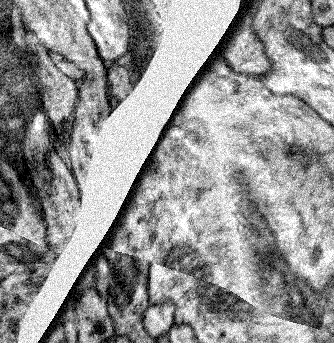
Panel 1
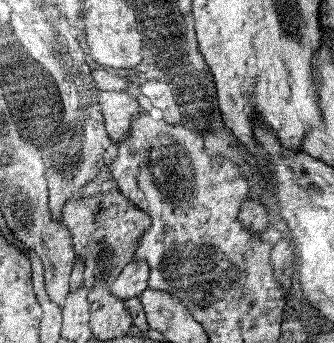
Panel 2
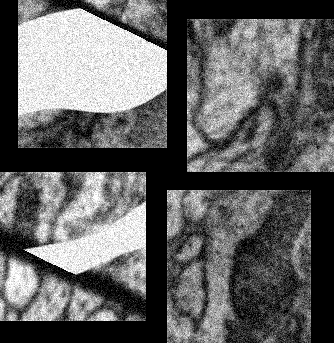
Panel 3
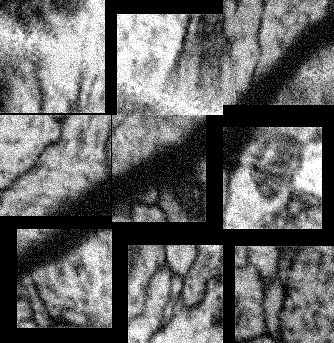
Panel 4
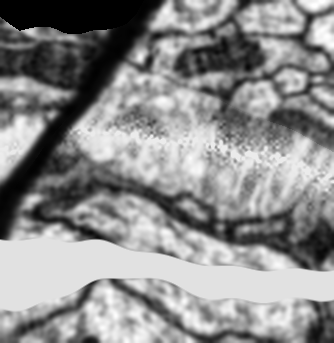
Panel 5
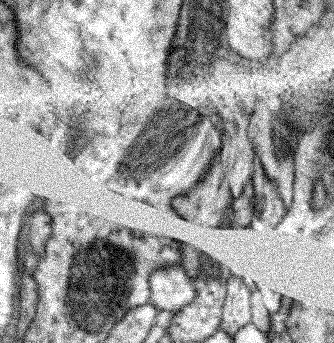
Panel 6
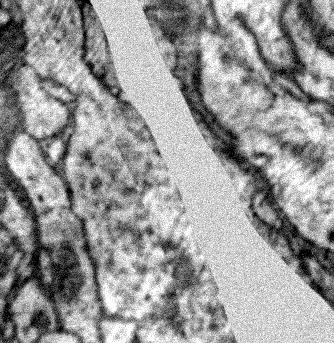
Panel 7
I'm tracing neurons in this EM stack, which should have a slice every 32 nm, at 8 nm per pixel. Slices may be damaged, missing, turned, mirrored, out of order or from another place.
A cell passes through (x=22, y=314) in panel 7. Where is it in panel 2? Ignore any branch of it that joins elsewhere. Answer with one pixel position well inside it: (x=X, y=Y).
(x=75, y=315)

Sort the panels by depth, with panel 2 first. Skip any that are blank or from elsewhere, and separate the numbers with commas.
2, 6, 3, 5, 4, 1, 7

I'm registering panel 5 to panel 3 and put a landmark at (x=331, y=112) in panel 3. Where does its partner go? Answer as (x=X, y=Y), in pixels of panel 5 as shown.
(x=81, y=158)

